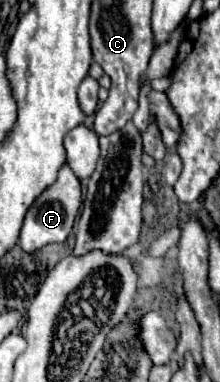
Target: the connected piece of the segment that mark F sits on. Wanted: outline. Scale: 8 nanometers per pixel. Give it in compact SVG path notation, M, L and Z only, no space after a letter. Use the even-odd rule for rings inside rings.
M68 163L60 167L58 171L58 179L46 187L46 191L42 191L38 195L38 199L30 205L26 217L24 217L24 225L20 231L20 241L18 245L26 251L26 253L34 253L36 249L48 245L48 243L64 243L66 237L72 231L74 219L78 215L78 209L82 205L82 187L80 187L80 179L74 175L74 171L70 171Z

